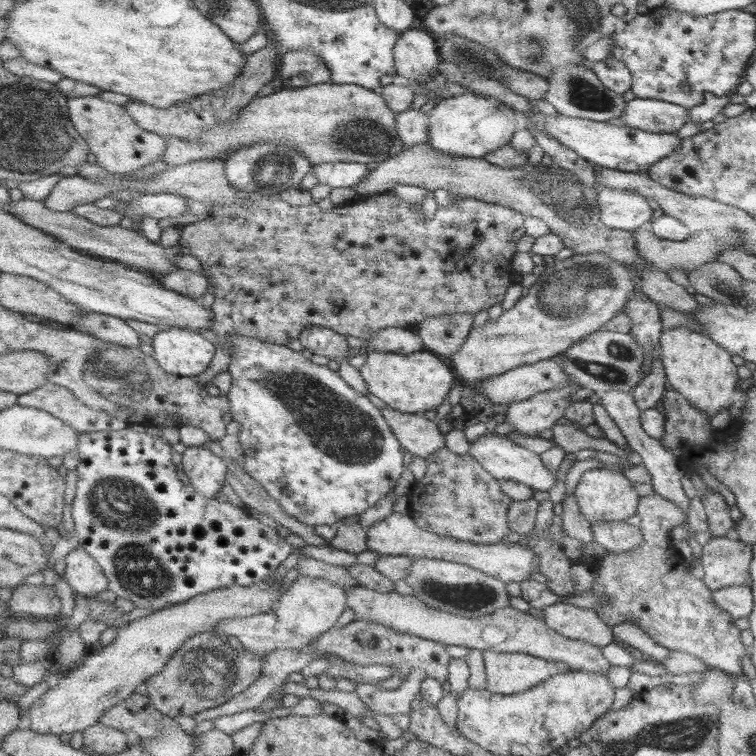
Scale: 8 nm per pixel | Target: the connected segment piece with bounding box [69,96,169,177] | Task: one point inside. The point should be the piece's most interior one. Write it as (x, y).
(123, 146)

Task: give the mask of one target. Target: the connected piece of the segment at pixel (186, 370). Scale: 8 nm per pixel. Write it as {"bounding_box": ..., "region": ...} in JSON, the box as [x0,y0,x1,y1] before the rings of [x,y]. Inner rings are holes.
{"bounding_box":[152,327,218,377],"region":[[[179,327],[162,329],[152,346],[160,366],[178,376],[198,377],[206,373],[218,354],[216,344],[202,333]]]}

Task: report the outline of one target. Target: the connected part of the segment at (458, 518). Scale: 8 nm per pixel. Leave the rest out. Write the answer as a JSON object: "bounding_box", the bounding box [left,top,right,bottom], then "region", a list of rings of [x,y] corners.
{"bounding_box":[409,448,512,544],"region":[[[448,448],[427,460],[427,474],[409,493],[409,512],[426,530],[476,544],[500,544],[510,530],[512,499],[496,478],[471,454],[460,456]]]}

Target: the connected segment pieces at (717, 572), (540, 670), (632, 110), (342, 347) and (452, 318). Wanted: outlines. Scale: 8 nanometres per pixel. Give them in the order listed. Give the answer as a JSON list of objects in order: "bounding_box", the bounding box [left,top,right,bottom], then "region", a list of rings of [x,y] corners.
[{"bounding_box":[702,535,752,590],"region":[[[733,535],[712,537],[702,547],[702,582],[711,590],[729,586],[751,586],[752,546]]]},{"bounding_box":[485,650,570,696],"region":[[[485,650],[485,663],[489,674],[488,689],[508,696],[526,692],[555,674],[570,671],[566,663],[518,652]]]},{"bounding_box":[617,97,690,133],"region":[[[635,97],[626,102],[617,124],[651,133],[676,133],[690,121],[688,111],[671,102]]]},{"bounding_box":[300,326,350,360],"region":[[[311,326],[300,337],[303,347],[312,354],[324,356],[330,360],[346,358],[349,360],[350,344],[348,336],[324,326]]]},{"bounding_box":[412,313,476,362],"region":[[[472,313],[430,316],[412,330],[420,333],[425,349],[450,362],[462,350],[476,324]]]}]

